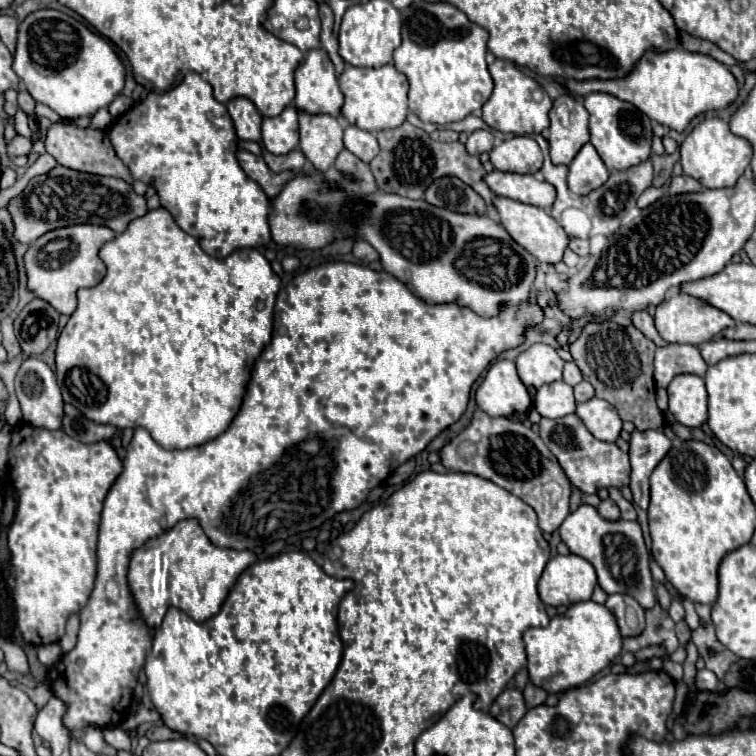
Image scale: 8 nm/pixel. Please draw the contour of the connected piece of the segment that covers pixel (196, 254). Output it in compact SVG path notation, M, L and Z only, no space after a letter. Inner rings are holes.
M152 209L146 215L134 219L124 233L116 235L112 241L104 243L100 249L100 259L106 265L104 279L88 289L78 291L78 309L70 315L66 327L62 329L58 337L56 347L56 377L58 385L62 389L62 397L66 403L74 405L78 411L84 413L84 417L92 419L94 423L108 423L114 427L144 427L150 431L154 441L164 449L188 449L202 445L222 431L226 431L228 423L234 419L236 411L240 409L250 371L254 367L254 359L260 355L260 351L270 343L272 339L272 315L274 315L274 299L280 289L280 277L272 271L270 263L260 255L256 249L240 249L230 253L224 259L212 257L200 249L196 239L188 233L184 233L172 215L164 209Z

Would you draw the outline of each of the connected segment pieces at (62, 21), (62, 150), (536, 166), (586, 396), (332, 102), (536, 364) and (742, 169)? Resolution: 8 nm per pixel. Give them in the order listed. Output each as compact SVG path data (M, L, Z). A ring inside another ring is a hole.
M40 9L30 13L18 27L18 43L14 53L14 65L12 69L26 85L28 93L34 97L34 101L48 105L52 111L56 111L62 119L78 119L84 115L94 115L98 109L108 107L114 95L118 95L124 87L124 65L118 59L118 55L112 51L106 39L92 33L84 23L76 21L74 17L54 11L54 9Z
M52 123L48 133L46 133L46 151L64 167L92 173L92 175L110 175L124 179L126 183L132 183L132 175L128 167L118 159L110 137L106 131L100 129L78 129L74 125L64 125L64 123Z
M512 137L490 151L490 163L498 171L536 173L542 167L542 151L532 137Z
M580 381L576 387L574 387L574 397L578 403L584 403L584 401L590 401L594 397L594 387L588 383L588 381Z
M312 49L296 69L296 109L308 115L340 117L342 103L332 61L322 49Z
M536 343L518 355L516 367L526 387L540 389L546 383L554 383L562 379L564 361L558 357L554 347Z
M710 117L688 133L684 143L680 145L680 155L682 155L680 165L684 175L696 179L704 189L724 189L724 187L734 187L736 181L746 173L752 161L752 147L746 139L732 135L724 119Z

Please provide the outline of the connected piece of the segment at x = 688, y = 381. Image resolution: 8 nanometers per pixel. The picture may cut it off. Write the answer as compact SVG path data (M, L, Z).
M676 375L668 385L668 411L674 419L686 427L700 427L706 413L706 387L698 375Z

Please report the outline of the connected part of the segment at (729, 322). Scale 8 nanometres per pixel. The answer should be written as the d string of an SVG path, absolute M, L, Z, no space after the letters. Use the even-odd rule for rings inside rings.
M688 293L668 295L664 299L664 303L660 303L656 307L654 321L656 321L656 329L662 335L662 339L666 339L668 343L690 343L690 345L702 345L702 343L710 341L714 335L718 335L722 329L734 327L734 319L728 313L724 313L724 311L712 307L710 303L706 303L698 297L692 297Z

